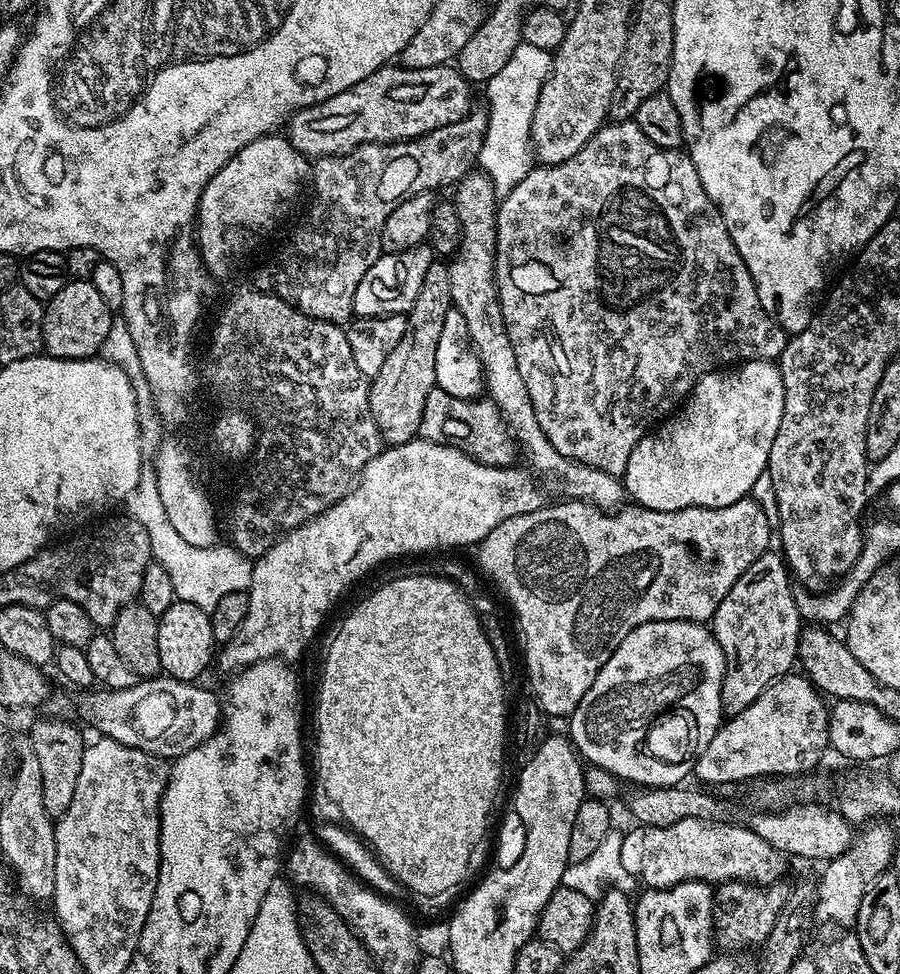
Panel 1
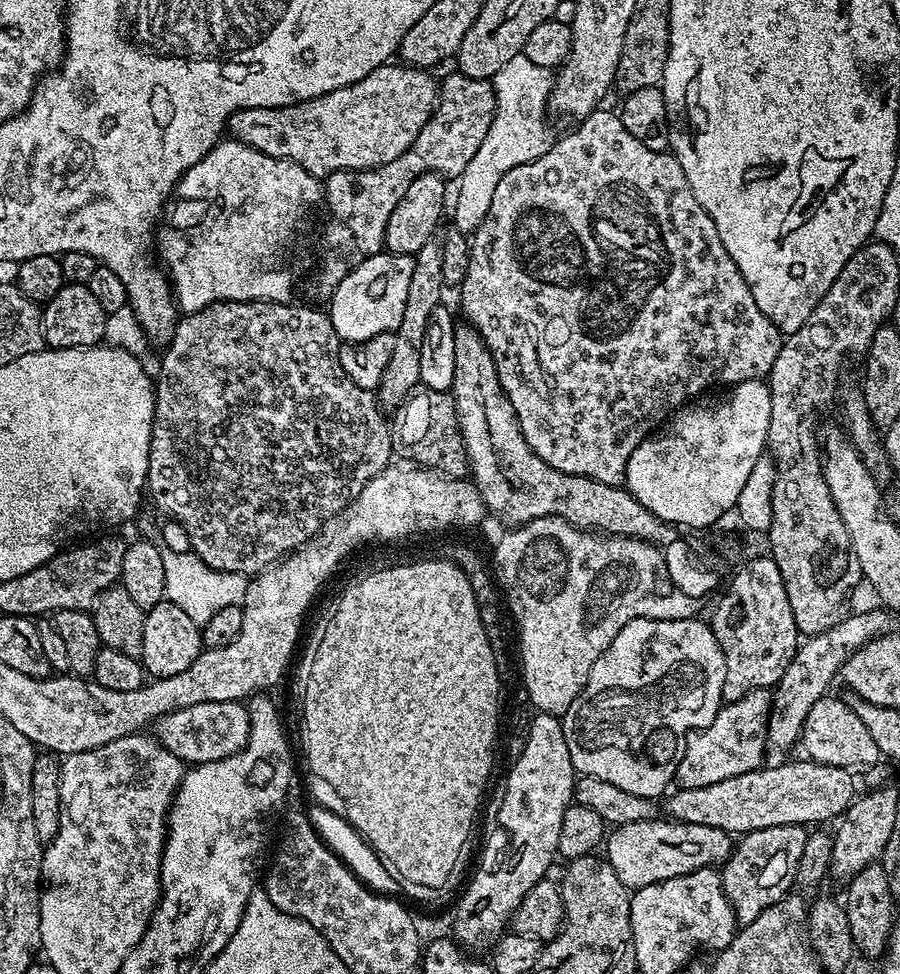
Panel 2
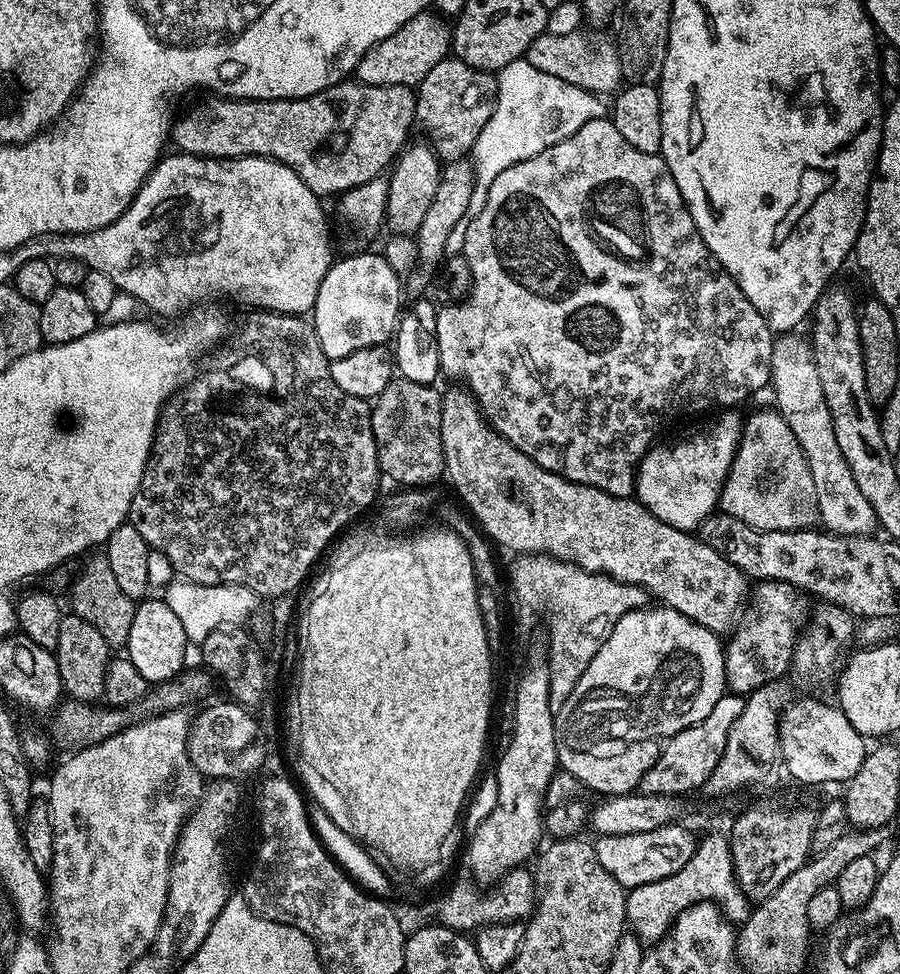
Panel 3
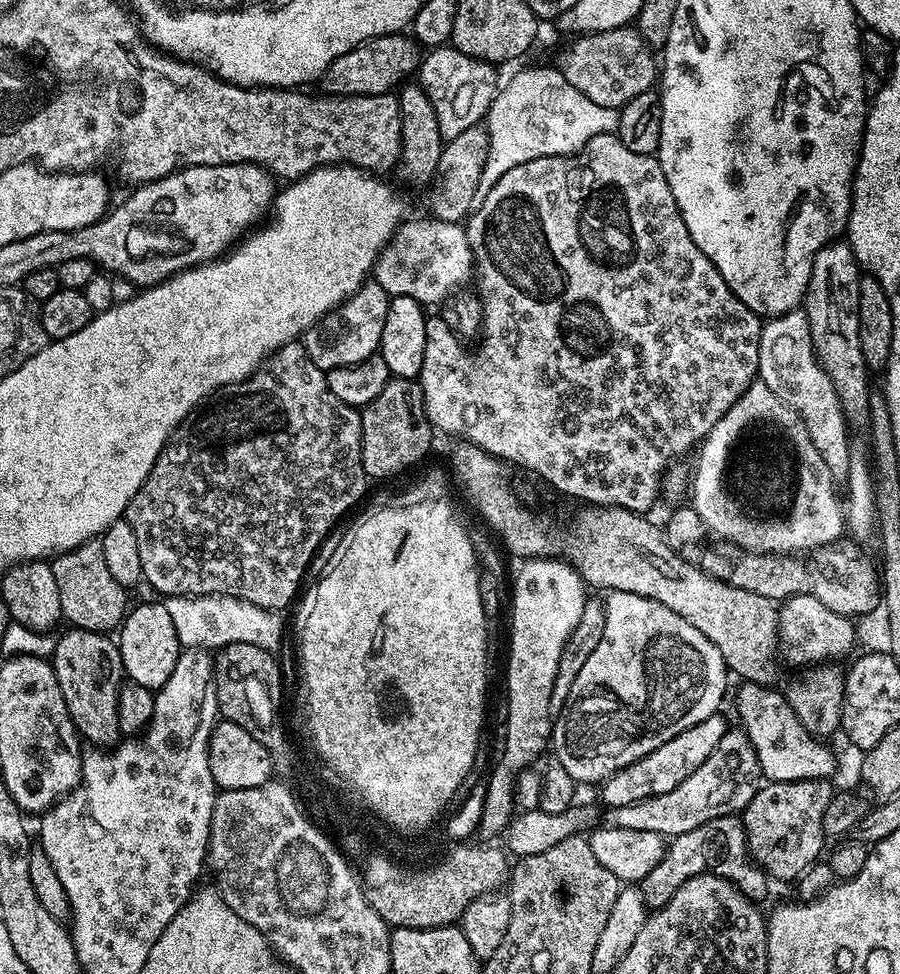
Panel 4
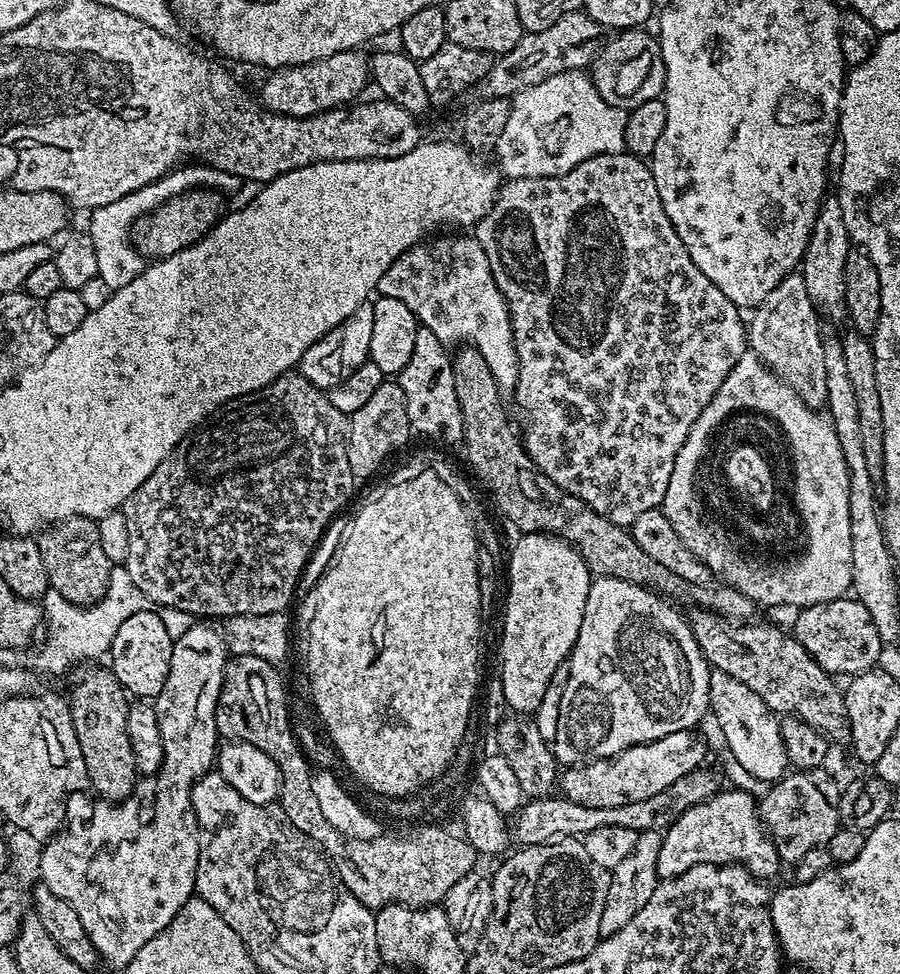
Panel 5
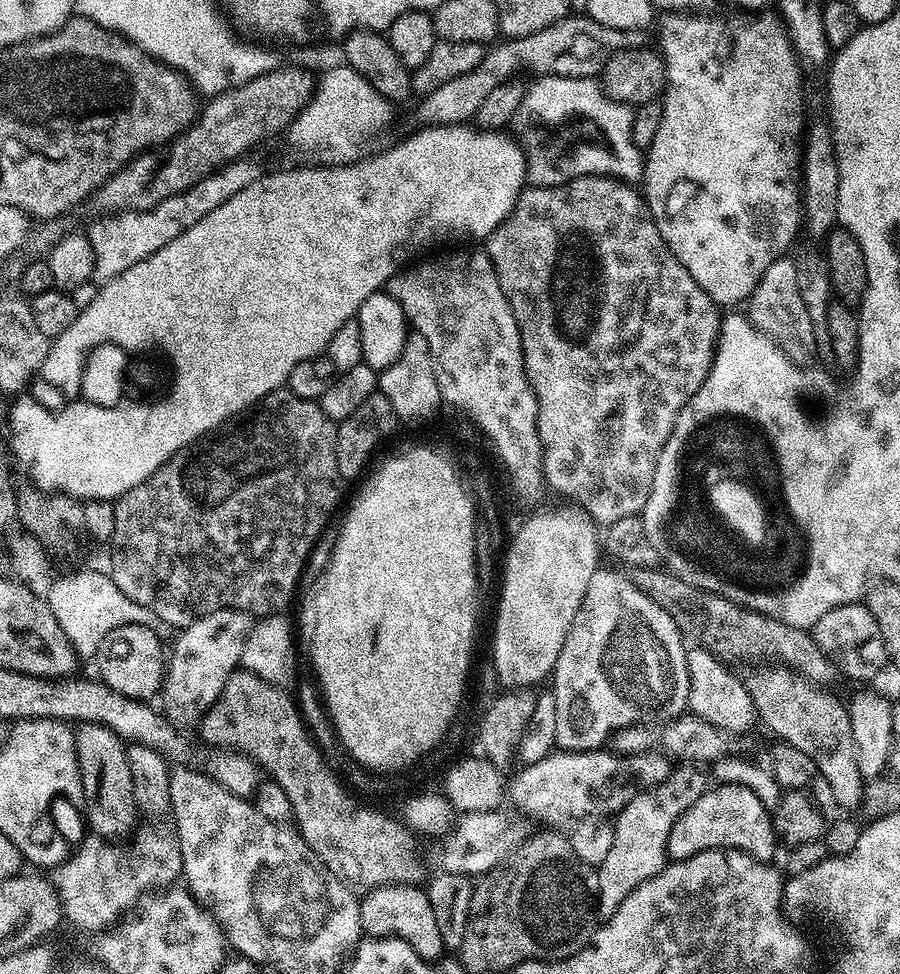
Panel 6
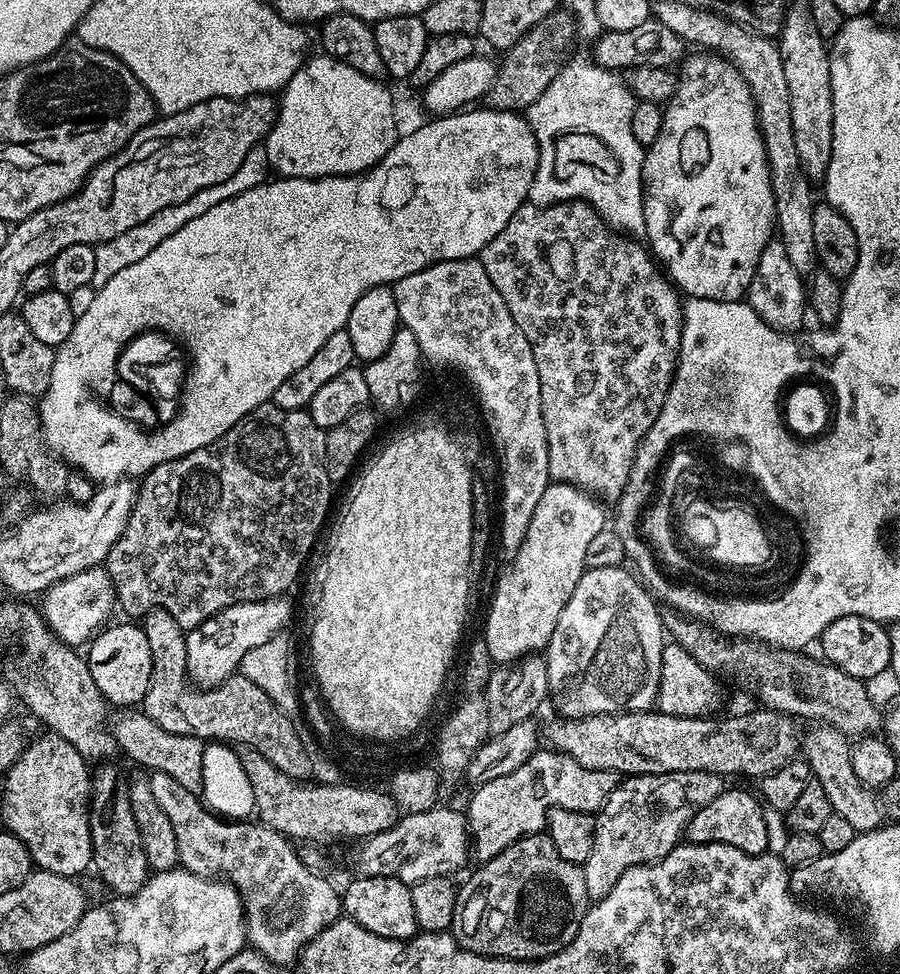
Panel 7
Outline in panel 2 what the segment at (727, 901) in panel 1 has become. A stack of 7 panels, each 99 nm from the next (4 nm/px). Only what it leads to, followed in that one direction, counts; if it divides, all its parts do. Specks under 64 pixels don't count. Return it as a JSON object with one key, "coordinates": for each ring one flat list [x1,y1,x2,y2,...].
{"coordinates":[[778,825,754,830,735,841,732,854,719,869,720,884,732,908,732,914,741,925,754,922,758,914,793,891,798,862,810,832,805,825]]}

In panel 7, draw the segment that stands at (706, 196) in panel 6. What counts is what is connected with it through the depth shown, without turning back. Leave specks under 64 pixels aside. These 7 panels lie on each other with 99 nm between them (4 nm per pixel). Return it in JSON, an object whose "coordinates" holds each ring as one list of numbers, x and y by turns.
{"coordinates":[[708,50,701,51,696,55,700,56,689,55,683,61,684,76,682,72,676,82,676,92,672,95,672,99,667,101,664,108,662,131,644,153,643,235,648,236,646,244,651,255,659,261,663,271,670,277,671,283,685,297,698,300,718,300,721,305,728,306,733,302,740,302,745,299,747,290,751,286,751,280,755,276,759,258,777,231,775,196,774,190,771,188,771,174,768,169,767,154,764,149,763,135,760,133,759,118,756,116,756,106,751,90,744,83,744,79,740,77,740,71,737,70,736,65,727,56,713,54]]}

